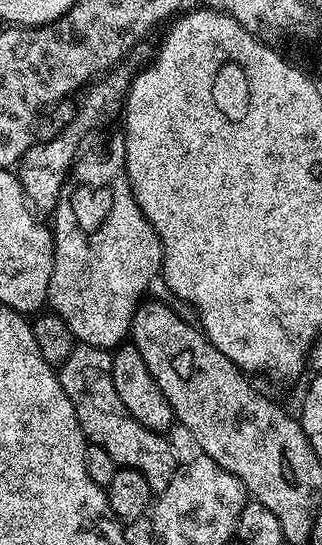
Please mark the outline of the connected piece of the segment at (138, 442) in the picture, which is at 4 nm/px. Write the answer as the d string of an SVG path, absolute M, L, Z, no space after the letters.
M78 343L70 351L70 359L66 359L66 363L59 366L58 376L62 383L62 391L66 391L70 403L74 403L74 415L78 415L78 423L82 427L85 438L91 444L102 447L102 451L107 451L110 459L114 459L117 466L136 469L142 475L146 475L146 483L150 483L153 494L159 495L162 491L166 491L166 487L170 487L170 479L177 471L178 460L176 461L171 447L168 446L169 438L155 433L152 429L142 427L142 423L138 423L138 419L134 419L134 415L126 411L122 399L118 399L118 391L114 391L114 379L112 378L112 353L93 345Z

